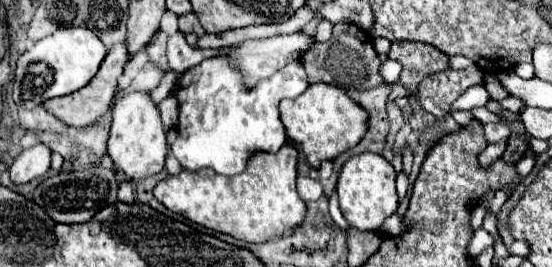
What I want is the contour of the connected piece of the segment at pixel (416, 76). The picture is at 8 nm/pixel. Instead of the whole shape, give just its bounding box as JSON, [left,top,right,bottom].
[388,41,450,101]

